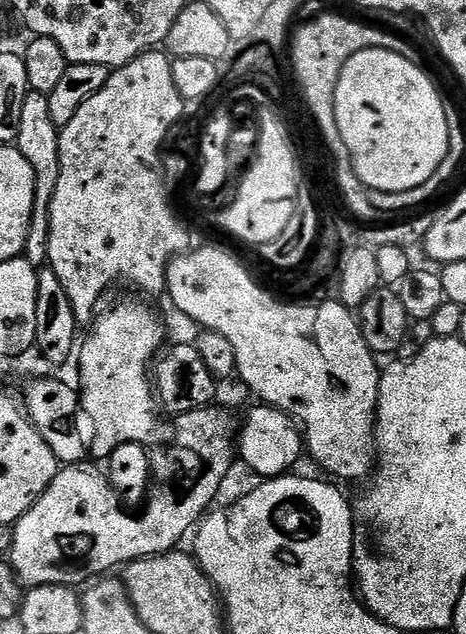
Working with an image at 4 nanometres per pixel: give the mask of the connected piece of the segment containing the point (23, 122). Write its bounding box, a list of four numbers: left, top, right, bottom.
[18,93,60,268]

